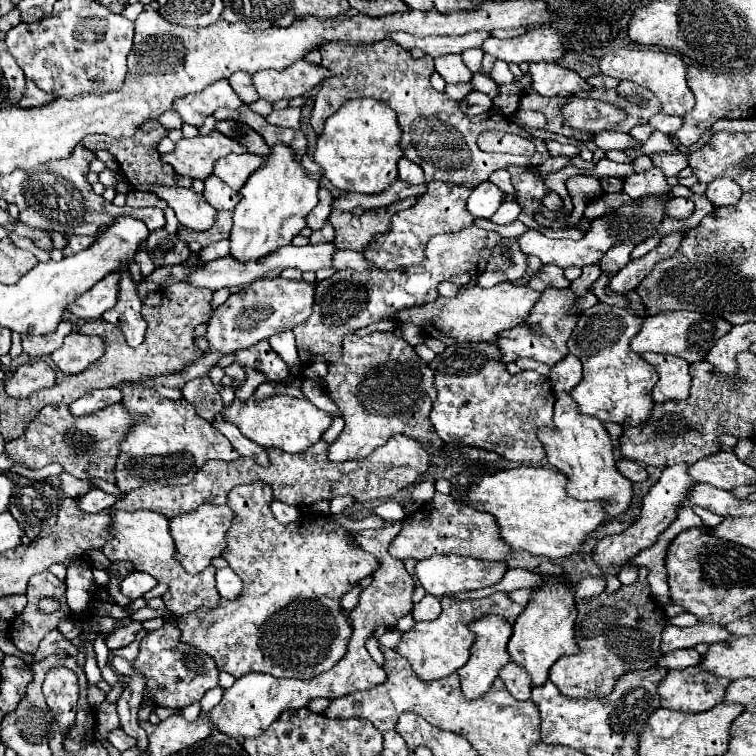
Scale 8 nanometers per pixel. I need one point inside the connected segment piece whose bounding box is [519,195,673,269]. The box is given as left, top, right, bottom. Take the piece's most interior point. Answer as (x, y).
(636, 221)

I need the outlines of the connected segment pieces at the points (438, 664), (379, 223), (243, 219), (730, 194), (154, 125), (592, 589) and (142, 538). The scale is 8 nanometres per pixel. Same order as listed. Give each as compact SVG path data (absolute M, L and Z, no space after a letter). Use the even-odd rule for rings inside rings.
M493 593L485 599L475 599L475 601L459 601L459 599L443 597L441 605L443 605L443 613L437 619L425 621L425 623L415 623L409 631L401 633L401 641L395 647L395 651L411 663L413 671L423 681L443 679L443 677L455 673L461 665L465 665L465 661L469 659L469 649L475 639L467 627L473 619L479 619L483 615L503 615L505 619L509 619L513 623L517 619L517 615L525 609L523 605L513 603L507 597L507 593Z
M389 207L367 211L361 217L355 217L347 211L331 211L329 221L337 231L337 237L333 241L337 249L365 251L365 247L371 245L373 237L383 235L387 229L391 229Z
M277 143L269 153L267 163L249 177L245 187L239 189L241 201L233 209L229 255L239 263L249 263L261 261L279 247L289 245L291 239L307 227L305 217L317 205L317 191L319 183L307 177L301 163L295 161L293 151L287 145Z
M717 179L707 185L705 197L715 205L715 207L725 207L725 205L735 205L743 191L735 181L729 179Z
M147 121L133 137L127 137L127 139L109 139L105 135L89 135L89 137L81 139L81 145L85 149L89 149L91 153L95 153L99 149L109 151L117 159L119 169L125 173L125 177L131 183L131 187L137 189L137 191L149 193L153 187L183 187L183 189L189 189L191 187L191 179L189 177L181 177L181 175L173 173L173 169L169 169L169 165L161 163L157 145L159 145L161 137L165 137L167 133L169 131L159 121Z
M605 575L601 577L585 577L575 589L575 599L591 599L605 589Z
M113 511L109 525L111 539L103 545L103 553L109 561L131 561L137 571L149 573L159 583L169 585L169 591L163 595L165 607L183 617L197 609L215 609L219 605L219 593L215 587L215 567L207 567L199 575L189 575L175 559L175 543L169 533L169 519L155 511Z

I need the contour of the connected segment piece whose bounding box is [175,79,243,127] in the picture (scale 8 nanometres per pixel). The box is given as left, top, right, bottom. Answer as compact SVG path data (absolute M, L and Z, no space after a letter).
M217 81L213 85L209 85L205 91L197 93L197 95L189 95L183 97L181 101L177 101L175 111L181 115L181 119L189 125L201 127L205 117L213 115L217 109L227 107L227 109L239 109L243 105L243 101L239 99L239 95L231 89L229 81Z

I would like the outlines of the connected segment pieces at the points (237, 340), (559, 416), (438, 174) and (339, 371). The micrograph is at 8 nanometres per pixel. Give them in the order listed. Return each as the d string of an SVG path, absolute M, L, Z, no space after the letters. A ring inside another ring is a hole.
M265 279L255 281L245 291L231 295L219 309L213 311L211 321L207 325L207 341L209 341L209 353L205 353L203 359L193 363L189 369L183 369L181 373L173 373L173 377L159 377L157 381L143 381L145 385L167 385L173 389L183 389L183 385L195 377L203 377L209 373L209 369L219 361L219 357L227 353L235 353L239 349L247 349L249 345L255 345L263 339L269 339L273 333L293 329L295 325L307 321L311 315L311 307L315 301L315 283L307 281L287 281L287 279Z
M557 393L553 421L555 429L541 429L539 437L545 445L547 461L569 477L565 485L567 495L579 501L603 501L609 519L623 515L629 509L633 489L631 481L625 479L615 467L611 437L603 423L597 421L597 417L579 415L577 405L569 393Z
M385 39L385 41L379 41L377 45L369 45L369 49L349 49L349 45L335 45L335 43L325 43L319 47L321 55L323 55L323 67L327 67L333 77L325 79L321 83L321 89L317 93L317 99L315 99L315 105L313 105L313 113L311 113L311 127L315 129L315 133L321 133L323 131L323 125L325 125L325 119L331 117L345 101L351 101L351 99L359 99L359 97L373 97L373 99L381 99L385 101L391 109L395 109L397 113L397 121L403 129L403 139L401 139L401 149L405 153L405 157L413 163L417 163L423 171L425 171L425 183L429 181L445 181L445 183L457 183L457 185L467 185L467 187L477 187L479 183L487 181L489 179L489 173L497 171L497 169L505 169L509 163L515 163L515 165L523 165L523 167L533 167L535 165L543 165L547 159L549 159L549 149L545 145L543 139L535 139L533 137L533 143L535 143L535 155L533 157L515 157L515 155L505 155L505 153L485 153L477 147L477 135L487 131L487 129L497 129L497 131L511 131L511 133L519 133L519 135L525 135L523 129L519 129L517 125L513 125L507 117L503 117L501 113L497 111L485 111L485 113L479 113L475 117L467 117L461 109L459 109L459 103L449 99L447 93L439 93L431 87L431 73L435 71L433 67L433 59L429 55L421 57L421 59L413 59L411 53L403 47L399 47L395 41L391 39Z
M371 333L367 337L345 335L341 357L329 365L321 387L339 407L345 421L343 431L327 449L331 461L363 459L373 449L385 445L395 433L413 437L431 449L443 447L441 437L429 421L431 405L437 395L433 389L433 373L427 363L417 357L413 347L393 333ZM403 389L411 389L411 393Z

